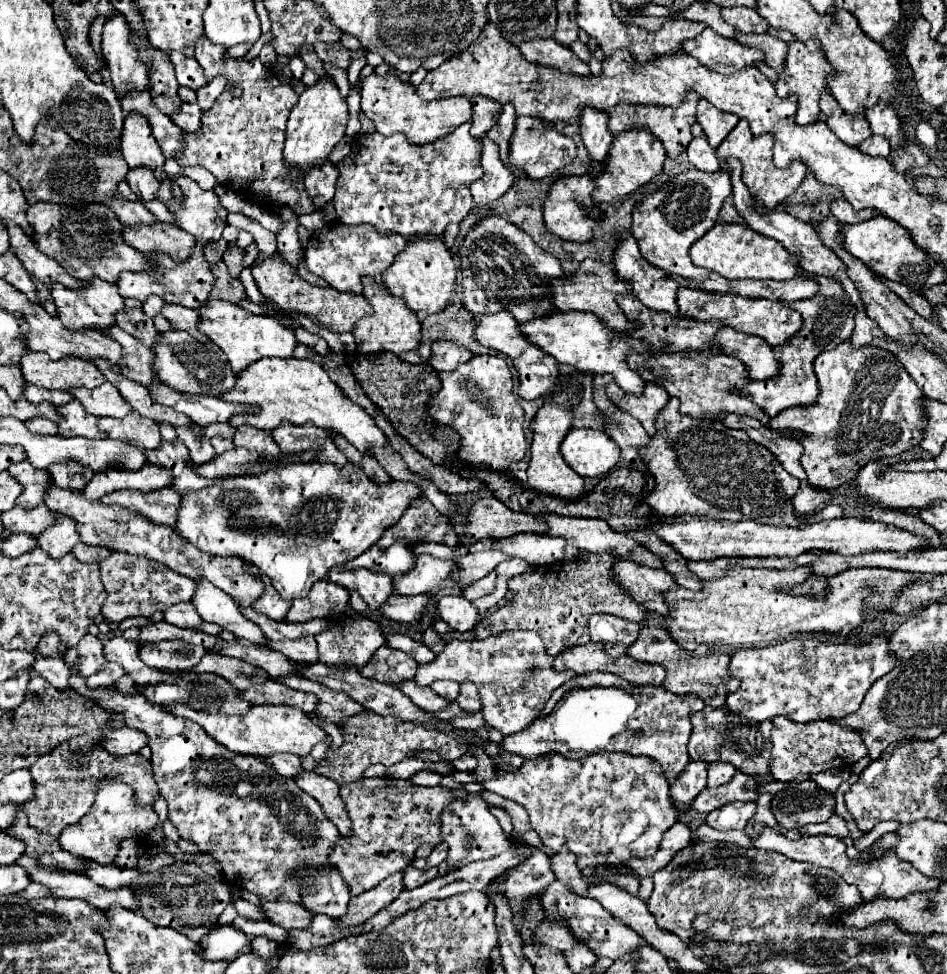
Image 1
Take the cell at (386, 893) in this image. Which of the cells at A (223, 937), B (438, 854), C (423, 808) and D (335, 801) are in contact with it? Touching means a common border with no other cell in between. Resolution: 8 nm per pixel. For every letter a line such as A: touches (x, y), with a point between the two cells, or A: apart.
A: apart
B: apart
C: touches (375, 885)
D: apart

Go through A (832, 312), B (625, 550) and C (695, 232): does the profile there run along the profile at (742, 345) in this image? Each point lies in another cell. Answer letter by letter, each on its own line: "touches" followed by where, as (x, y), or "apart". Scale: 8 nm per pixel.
A: touches (769, 379)
B: apart
C: apart

